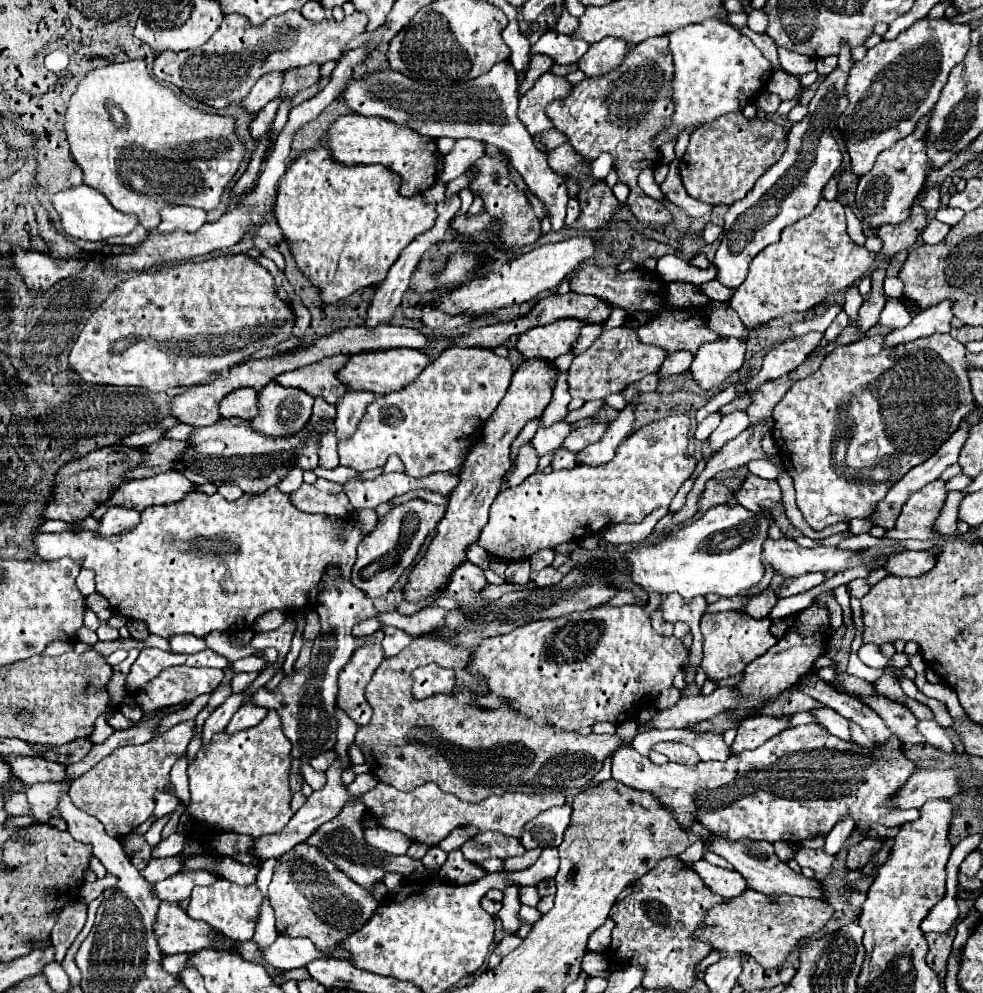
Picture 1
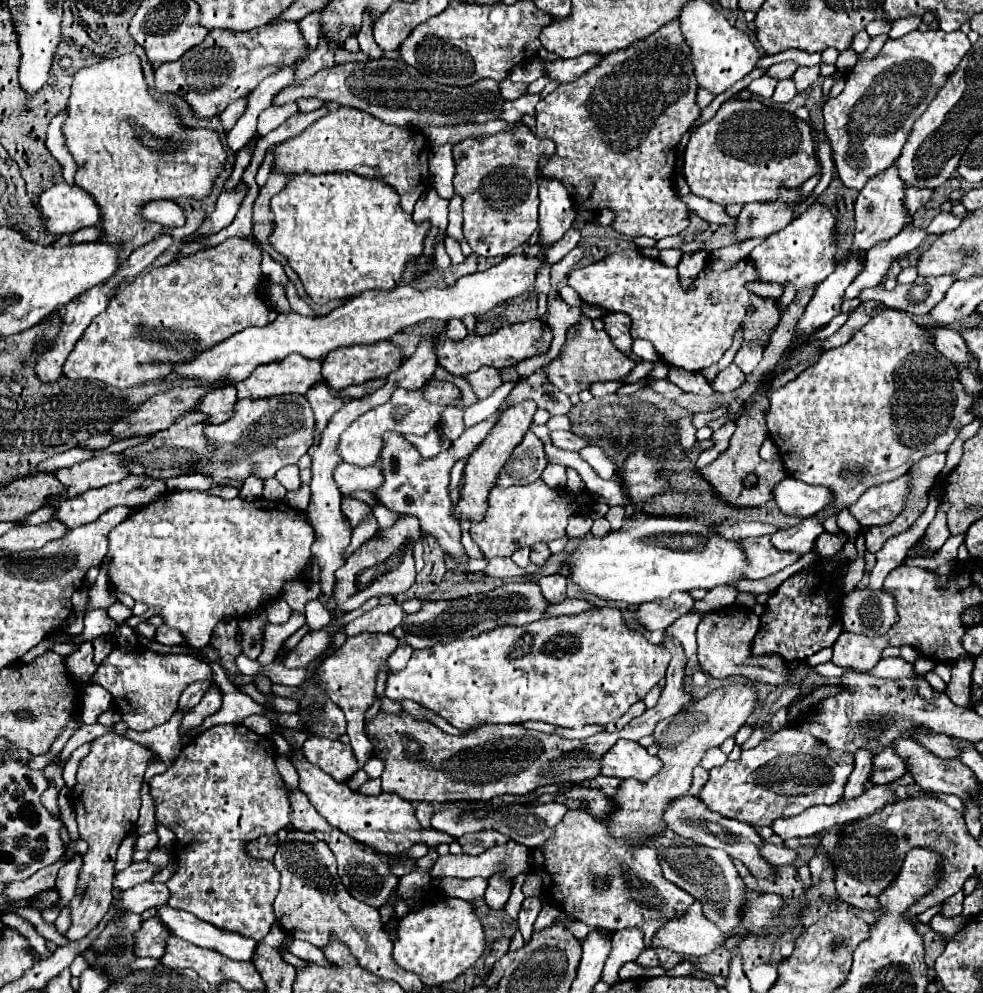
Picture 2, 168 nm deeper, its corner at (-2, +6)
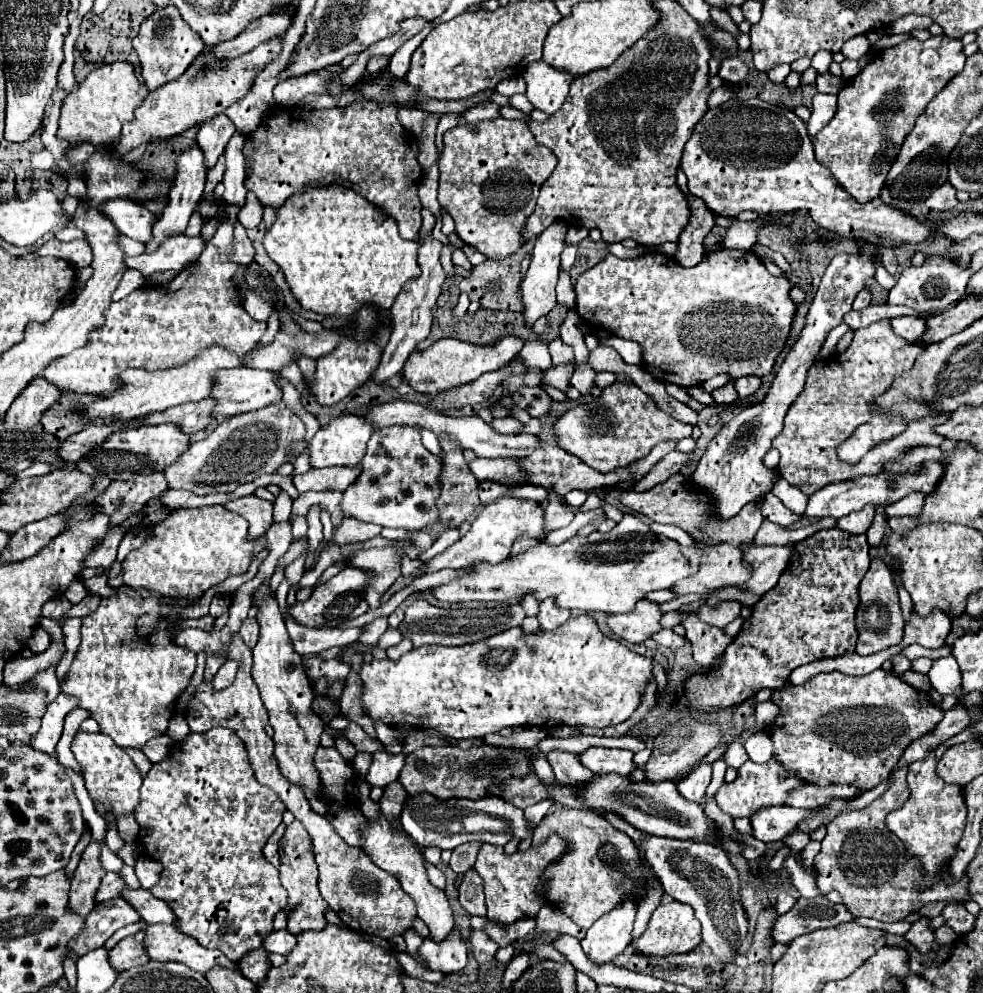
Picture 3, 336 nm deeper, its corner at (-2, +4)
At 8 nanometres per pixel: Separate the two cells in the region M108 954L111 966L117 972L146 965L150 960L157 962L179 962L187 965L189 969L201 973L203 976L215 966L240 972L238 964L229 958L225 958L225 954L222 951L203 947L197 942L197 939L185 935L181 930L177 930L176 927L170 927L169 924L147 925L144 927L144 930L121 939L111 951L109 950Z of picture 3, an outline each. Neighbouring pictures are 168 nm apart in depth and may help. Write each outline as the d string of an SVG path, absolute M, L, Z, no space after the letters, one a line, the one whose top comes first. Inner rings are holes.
M169 924L144 927L144 941L147 954L153 961L179 962L203 976L215 966L240 972L238 964L225 958L222 951L203 947L197 939Z
M144 930L121 939L108 954L111 966L117 972L146 965L150 958L145 948Z

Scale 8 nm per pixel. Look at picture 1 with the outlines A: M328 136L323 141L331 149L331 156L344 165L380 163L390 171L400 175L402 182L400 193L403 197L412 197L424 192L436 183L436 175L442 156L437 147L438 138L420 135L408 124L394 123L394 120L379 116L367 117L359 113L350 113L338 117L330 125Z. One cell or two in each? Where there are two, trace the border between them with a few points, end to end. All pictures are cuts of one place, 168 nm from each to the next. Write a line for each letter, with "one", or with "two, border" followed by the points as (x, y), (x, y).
A: one

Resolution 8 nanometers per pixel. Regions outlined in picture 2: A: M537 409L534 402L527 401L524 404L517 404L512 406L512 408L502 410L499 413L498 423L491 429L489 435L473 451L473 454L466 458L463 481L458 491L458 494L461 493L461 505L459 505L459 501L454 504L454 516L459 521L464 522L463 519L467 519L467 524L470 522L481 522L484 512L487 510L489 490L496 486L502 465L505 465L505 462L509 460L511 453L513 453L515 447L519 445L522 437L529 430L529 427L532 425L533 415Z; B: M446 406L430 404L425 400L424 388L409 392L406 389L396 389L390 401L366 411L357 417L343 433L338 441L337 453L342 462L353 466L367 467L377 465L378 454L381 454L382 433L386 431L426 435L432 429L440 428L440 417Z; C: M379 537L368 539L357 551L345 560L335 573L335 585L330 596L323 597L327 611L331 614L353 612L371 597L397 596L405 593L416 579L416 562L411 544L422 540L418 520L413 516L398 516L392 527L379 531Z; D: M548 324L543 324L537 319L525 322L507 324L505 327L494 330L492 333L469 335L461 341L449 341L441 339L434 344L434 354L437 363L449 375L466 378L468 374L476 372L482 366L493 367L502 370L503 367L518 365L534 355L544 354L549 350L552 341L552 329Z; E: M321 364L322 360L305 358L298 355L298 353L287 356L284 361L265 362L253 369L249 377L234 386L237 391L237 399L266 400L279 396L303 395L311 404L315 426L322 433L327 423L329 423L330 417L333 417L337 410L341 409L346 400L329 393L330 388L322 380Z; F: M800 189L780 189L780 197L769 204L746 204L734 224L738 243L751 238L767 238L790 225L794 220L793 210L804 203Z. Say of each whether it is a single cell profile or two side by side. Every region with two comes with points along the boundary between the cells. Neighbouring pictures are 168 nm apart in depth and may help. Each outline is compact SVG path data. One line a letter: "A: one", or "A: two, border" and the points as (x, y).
A: one
B: one
C: one
D: one
E: two, border (322, 381), (316, 381), (303, 395)
F: one

